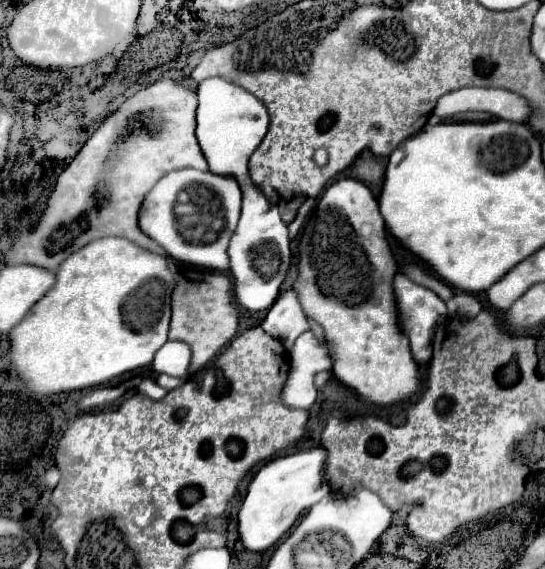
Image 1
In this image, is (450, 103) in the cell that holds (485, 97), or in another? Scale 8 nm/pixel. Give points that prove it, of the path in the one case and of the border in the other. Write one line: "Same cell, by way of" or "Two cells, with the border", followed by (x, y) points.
Same cell, by way of (467, 95)

